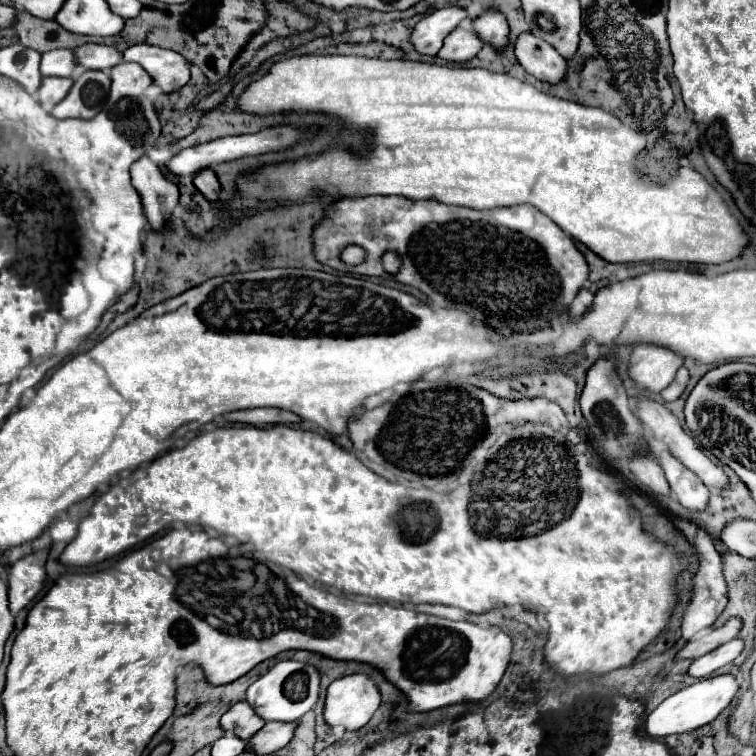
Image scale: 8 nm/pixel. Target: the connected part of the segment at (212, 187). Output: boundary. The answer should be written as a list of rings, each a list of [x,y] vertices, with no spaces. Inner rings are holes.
[[[202,169],[194,175],[194,185],[196,189],[208,199],[208,201],[214,201],[218,203],[220,201],[220,183],[218,183],[218,177],[212,169]]]

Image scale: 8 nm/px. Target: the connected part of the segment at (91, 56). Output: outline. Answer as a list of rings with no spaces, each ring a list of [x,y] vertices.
[[[92,43],[74,49],[74,57],[76,57],[76,65],[84,71],[86,69],[106,71],[106,69],[112,69],[114,65],[118,65],[122,59],[122,55],[114,47],[92,45]]]

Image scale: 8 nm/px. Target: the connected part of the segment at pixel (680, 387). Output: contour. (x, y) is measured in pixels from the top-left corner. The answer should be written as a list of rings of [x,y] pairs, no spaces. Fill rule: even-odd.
[[[680,367],[678,373],[676,373],[676,377],[674,377],[674,381],[660,393],[662,399],[664,401],[676,401],[684,393],[684,389],[688,385],[688,379],[690,379],[688,377],[688,369],[686,367]]]

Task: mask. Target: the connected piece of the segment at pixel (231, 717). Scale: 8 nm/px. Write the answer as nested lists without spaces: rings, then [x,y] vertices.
[[[240,701],[222,715],[220,725],[222,729],[232,731],[236,737],[248,741],[254,733],[258,733],[258,729],[264,727],[264,721],[254,713],[254,709],[250,709],[246,701]]]

